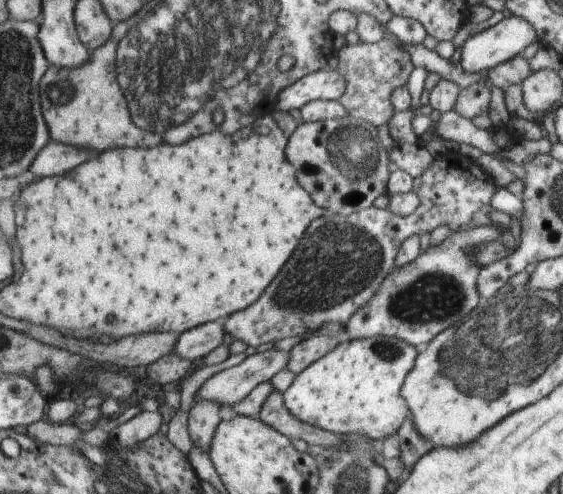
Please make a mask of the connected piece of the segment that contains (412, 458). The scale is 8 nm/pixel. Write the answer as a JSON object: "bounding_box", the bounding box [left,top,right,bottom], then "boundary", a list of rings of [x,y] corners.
{"bounding_box":[397,413,434,472],"boundary":[[[410,413],[407,415],[406,422],[399,428],[397,435],[400,444],[400,460],[404,462],[405,471],[410,472],[414,464],[434,448],[434,444],[424,440],[418,434]]]}

